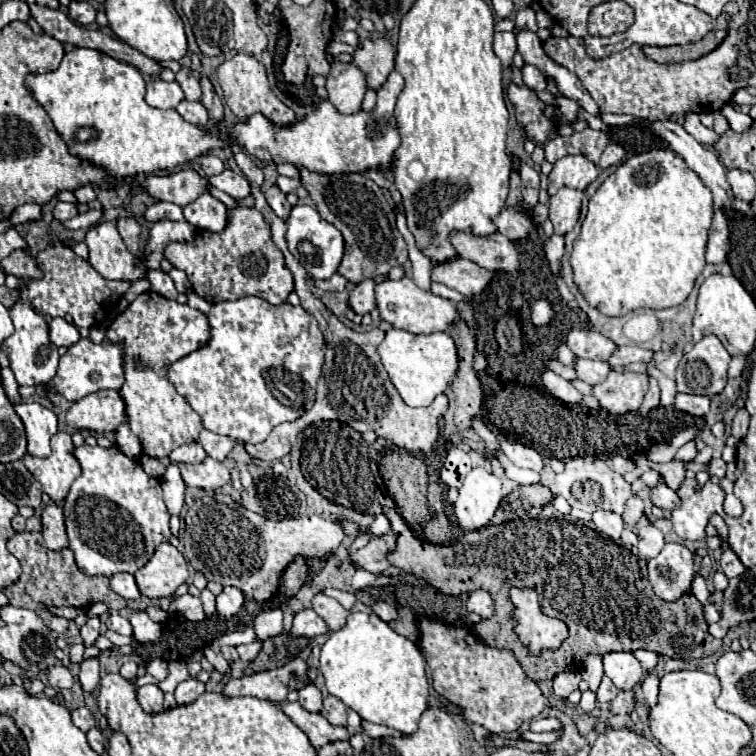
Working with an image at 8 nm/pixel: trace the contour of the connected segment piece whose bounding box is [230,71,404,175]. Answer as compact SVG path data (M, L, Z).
M392 71L384 87L378 91L378 105L372 113L358 111L354 115L342 115L332 107L330 101L322 101L314 113L290 127L274 127L264 115L256 113L246 123L240 121L232 127L230 141L236 137L236 143L242 145L248 155L264 163L292 163L326 175L362 173L364 169L378 167L388 169L392 155L400 145L400 135L394 121L394 105L402 89L404 79L398 71Z

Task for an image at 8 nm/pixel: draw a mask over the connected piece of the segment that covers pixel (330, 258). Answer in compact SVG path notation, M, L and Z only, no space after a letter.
M296 205L292 209L290 219L288 219L286 239L288 239L290 253L304 265L308 275L312 275L316 279L328 279L336 273L336 269L342 261L342 255L344 255L344 239L342 239L342 233L334 225L324 221L314 207Z

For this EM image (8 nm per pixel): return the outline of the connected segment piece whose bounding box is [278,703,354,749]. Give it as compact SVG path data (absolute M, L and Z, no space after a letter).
M280 703L278 707L308 735L316 749L324 747L330 741L348 741L354 735L354 731L350 731L348 727L334 727L320 713L310 713L298 703Z

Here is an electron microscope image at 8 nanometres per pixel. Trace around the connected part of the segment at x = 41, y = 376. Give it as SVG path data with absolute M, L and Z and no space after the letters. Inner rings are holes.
M16 303L10 309L10 317L14 323L14 335L8 337L2 345L2 351L6 353L8 361L10 361L10 369L14 371L14 377L18 381L18 385L40 385L40 383L48 383L58 369L58 347L50 343L48 339L48 321L36 313L30 305L26 303Z

